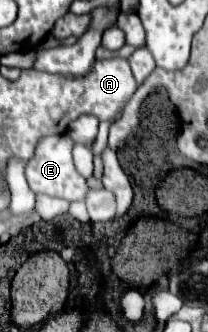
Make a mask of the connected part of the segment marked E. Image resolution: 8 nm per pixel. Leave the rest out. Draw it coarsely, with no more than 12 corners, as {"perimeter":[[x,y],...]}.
{"perimeter":[[45,136],[27,162],[33,192],[83,200],[73,140]]}

